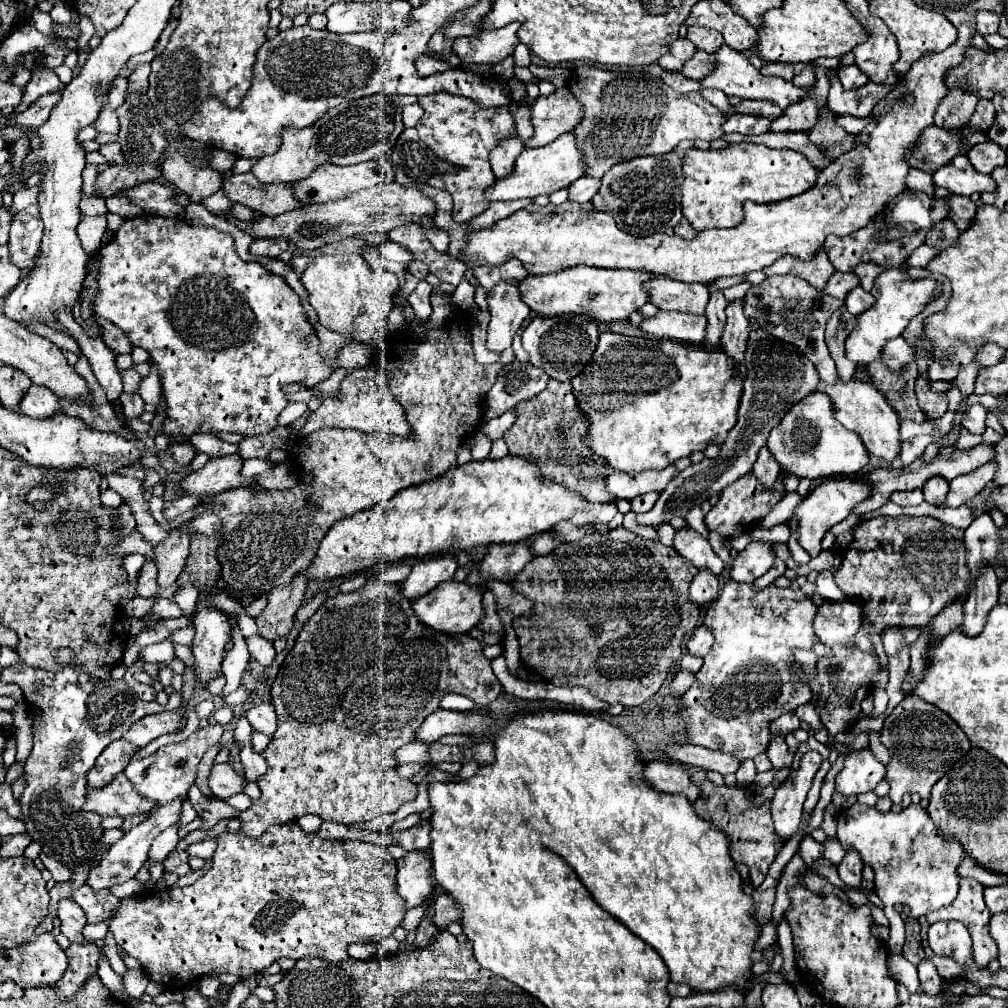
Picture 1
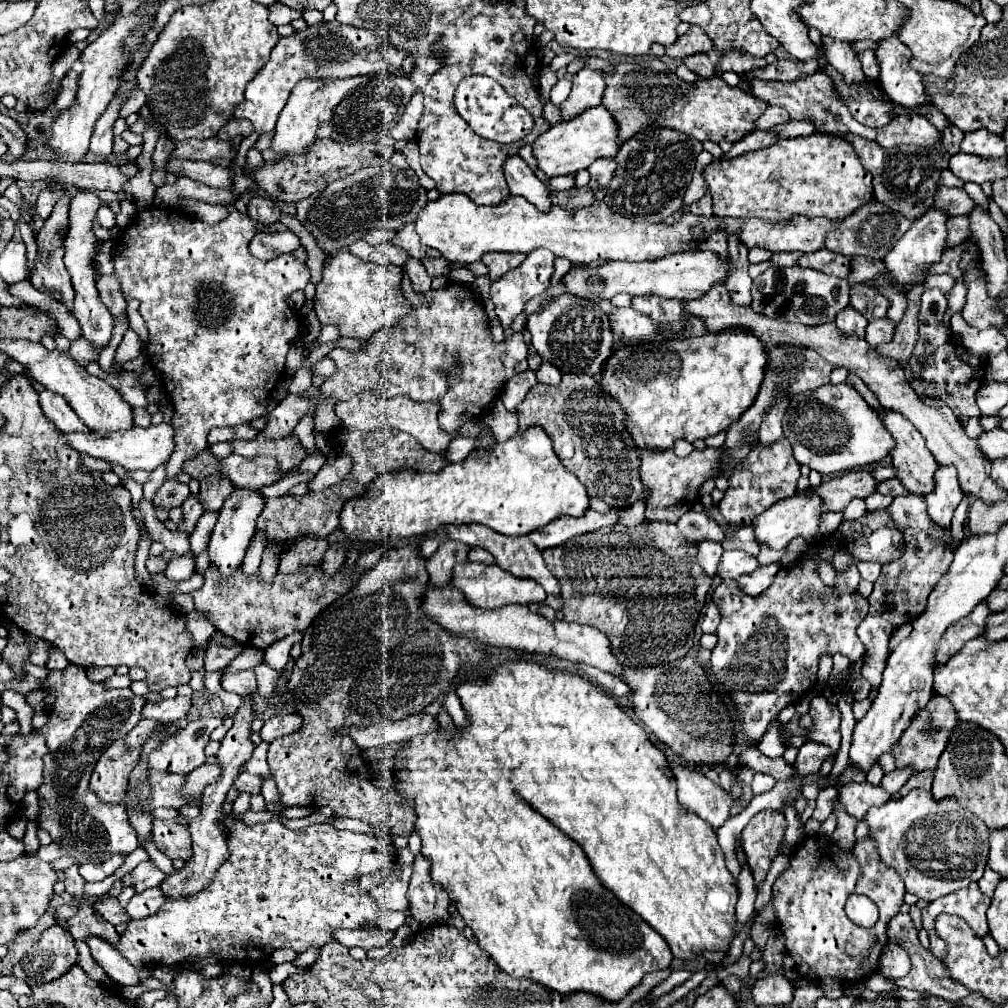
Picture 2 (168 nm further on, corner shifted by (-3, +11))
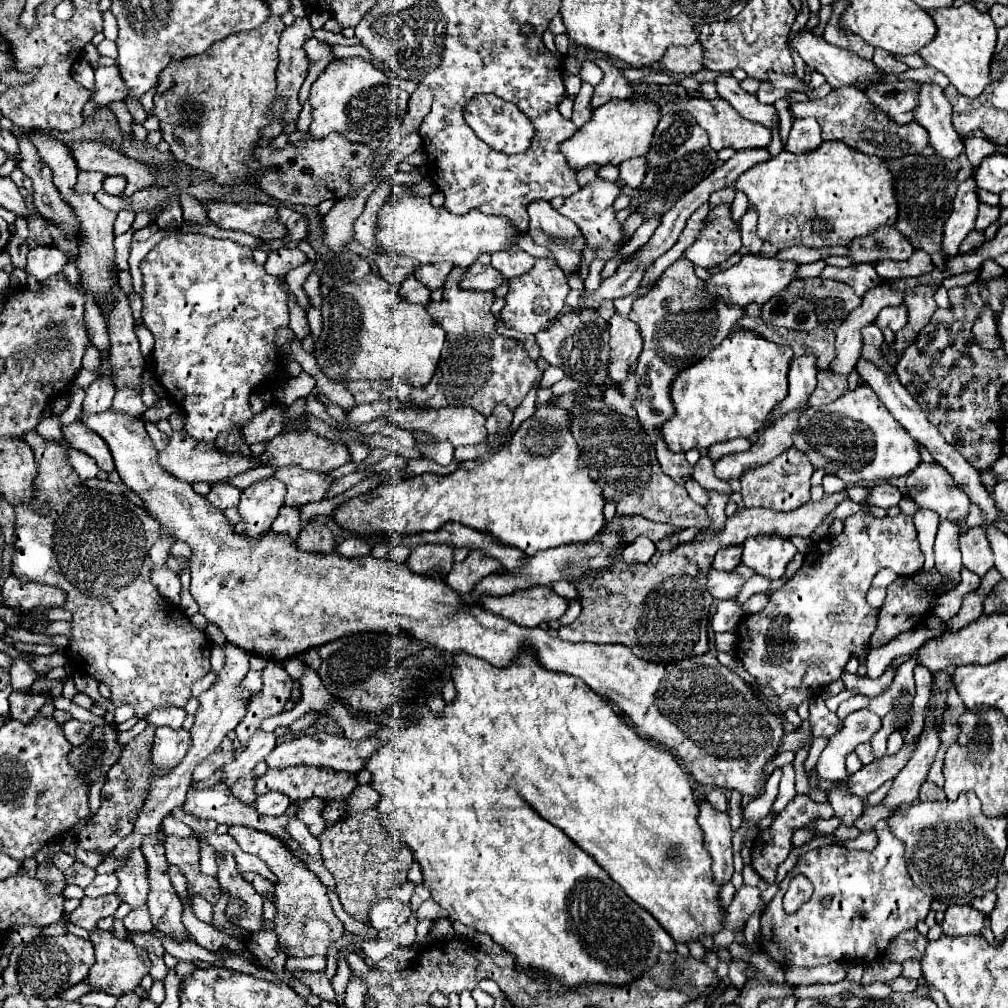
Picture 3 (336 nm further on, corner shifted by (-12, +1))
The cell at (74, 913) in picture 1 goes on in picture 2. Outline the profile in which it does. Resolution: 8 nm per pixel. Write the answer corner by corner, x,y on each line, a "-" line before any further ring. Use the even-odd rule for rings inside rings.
88,936
86,944
92,952
92,958
108,972
108,976
112,980
116,980
118,984
126,984
126,986
140,982
138,970
134,966
130,966
130,962
120,952
110,948
110,944
106,940
102,940
98,936

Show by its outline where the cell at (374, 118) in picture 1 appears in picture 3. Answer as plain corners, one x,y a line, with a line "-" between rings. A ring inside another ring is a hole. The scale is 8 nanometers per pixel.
335,58
313,82
309,102
313,104
313,122
309,126
313,138
341,132
351,142
369,144
383,134
391,122
403,118
409,94
399,86
393,86
389,78
365,58

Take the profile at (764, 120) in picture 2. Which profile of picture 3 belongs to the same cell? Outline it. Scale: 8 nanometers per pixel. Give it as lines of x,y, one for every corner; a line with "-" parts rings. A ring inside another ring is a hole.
793,118
793,128
789,132
789,140
785,150
793,154
809,154
823,144
819,124
815,118

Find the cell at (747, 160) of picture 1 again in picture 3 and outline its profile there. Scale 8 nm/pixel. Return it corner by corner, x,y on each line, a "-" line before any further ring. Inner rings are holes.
823,142
823,146
815,150
815,154
791,154
783,150
779,156
753,166
751,170
747,170
747,174
741,174
735,182
735,188
745,192
749,204
757,208
759,238
771,242
779,250
791,246
847,246
855,238
873,234
879,226
893,226
897,222
895,186
887,162
877,156
859,154
859,150
843,146
843,142

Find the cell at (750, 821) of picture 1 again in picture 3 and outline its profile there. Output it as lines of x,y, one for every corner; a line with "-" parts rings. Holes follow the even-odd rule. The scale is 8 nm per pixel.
797,794
789,804
787,808
775,818
775,822
771,824
769,830
761,830
753,842
753,848
751,848
751,862
753,862
753,868
757,870
757,874
767,882
767,884
773,884
775,880
775,874
777,874
777,866
787,858
787,854
791,852
791,836
797,828
801,826
807,826
809,822
813,822
815,818
829,819
834,816
834,810
831,805
827,803
819,804
813,802
807,794

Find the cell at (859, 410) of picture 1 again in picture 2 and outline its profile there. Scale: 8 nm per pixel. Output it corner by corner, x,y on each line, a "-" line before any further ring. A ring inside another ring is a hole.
882,408
878,412
880,420
884,422
884,428
890,432
890,436
894,438
896,446
892,448
890,456
892,456
892,464
896,466
898,470
898,478
902,480
902,484
912,492
912,494
918,494
918,496
924,496
926,492
930,492
930,488
934,488
934,472
938,470
938,462
934,460
932,452
926,448
922,436
916,432
916,428
896,410
886,410

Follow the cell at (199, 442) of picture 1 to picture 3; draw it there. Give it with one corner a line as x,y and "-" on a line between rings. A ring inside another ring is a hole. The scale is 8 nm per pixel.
271,404
263,412
255,414
243,428
243,438
247,444
257,444
273,440
283,430
283,404

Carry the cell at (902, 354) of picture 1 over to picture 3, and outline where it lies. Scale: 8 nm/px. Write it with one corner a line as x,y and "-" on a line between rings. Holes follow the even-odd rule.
869,324
863,332
861,332
861,338
865,344
875,344
875,346
881,346
883,344
883,334
881,330
875,326
875,324

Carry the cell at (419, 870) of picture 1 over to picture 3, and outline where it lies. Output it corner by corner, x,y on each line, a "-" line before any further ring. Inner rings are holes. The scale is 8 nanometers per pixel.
379,900
371,908
371,926
375,930
385,930
385,928
399,928
401,924
407,922
411,914
409,906
403,906
397,900

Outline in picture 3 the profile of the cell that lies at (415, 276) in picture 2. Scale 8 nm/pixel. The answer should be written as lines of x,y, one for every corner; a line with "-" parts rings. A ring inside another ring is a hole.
407,276
405,282
401,284
401,296
407,300
407,302
413,302
413,304
429,304
429,296
431,292
413,276

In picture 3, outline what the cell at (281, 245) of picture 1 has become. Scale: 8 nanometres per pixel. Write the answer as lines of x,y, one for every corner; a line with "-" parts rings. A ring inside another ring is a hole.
281,248
281,250
273,250
265,262
265,270
271,276
287,276
289,270
303,266
307,262
307,256
297,250
297,248

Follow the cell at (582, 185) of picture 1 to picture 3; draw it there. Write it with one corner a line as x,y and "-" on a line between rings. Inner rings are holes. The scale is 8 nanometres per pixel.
639,156
639,158
629,158
627,162
619,164
619,172
621,172
621,180
627,182
627,186
637,188
647,172
647,158

